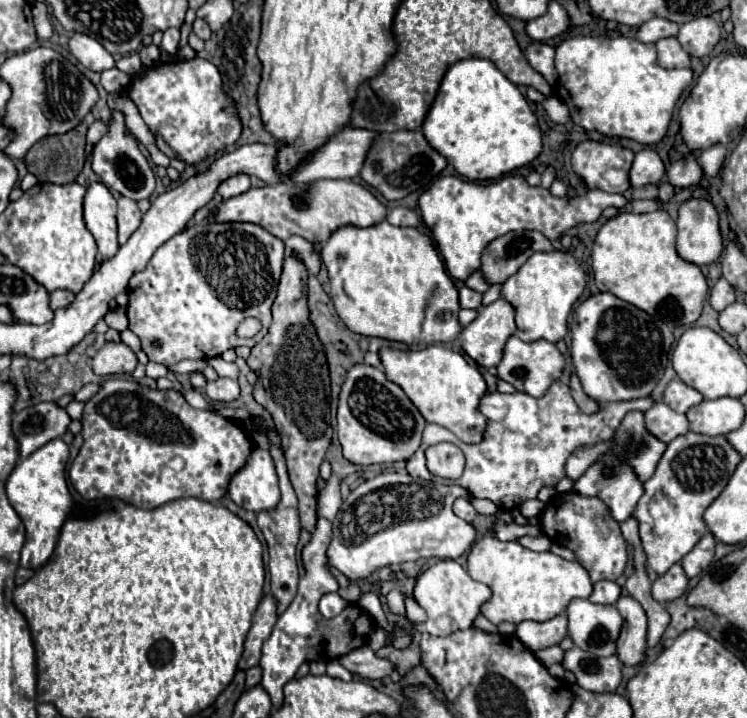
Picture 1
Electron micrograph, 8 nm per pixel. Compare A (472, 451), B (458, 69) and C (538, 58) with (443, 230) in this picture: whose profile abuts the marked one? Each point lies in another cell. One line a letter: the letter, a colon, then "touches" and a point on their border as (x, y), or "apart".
A: apart
B: touches (481, 181)
C: apart

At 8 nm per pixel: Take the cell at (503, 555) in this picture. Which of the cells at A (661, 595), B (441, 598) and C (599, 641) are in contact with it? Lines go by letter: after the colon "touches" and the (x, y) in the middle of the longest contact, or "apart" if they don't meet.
A: apart
B: touches (480, 582)
C: touches (575, 598)

